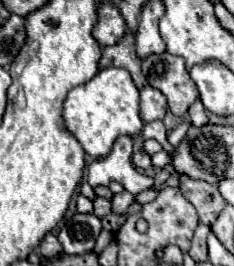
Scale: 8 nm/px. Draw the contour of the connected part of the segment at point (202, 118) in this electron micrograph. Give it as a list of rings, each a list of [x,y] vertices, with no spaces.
[[[196,100],[196,102],[190,106],[188,114],[190,114],[190,122],[192,122],[192,124],[196,124],[198,128],[202,128],[204,124],[212,124],[212,122],[208,120],[206,110],[204,110],[204,106],[200,104],[200,100]]]

